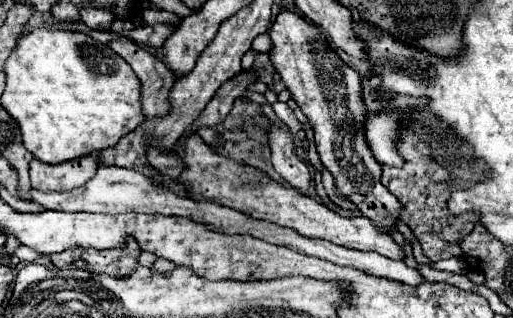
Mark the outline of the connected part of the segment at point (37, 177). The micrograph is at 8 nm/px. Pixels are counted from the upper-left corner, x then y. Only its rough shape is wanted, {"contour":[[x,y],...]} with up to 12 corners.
{"contour":[[97,155],[31,161],[31,187],[67,191],[97,173]]}

